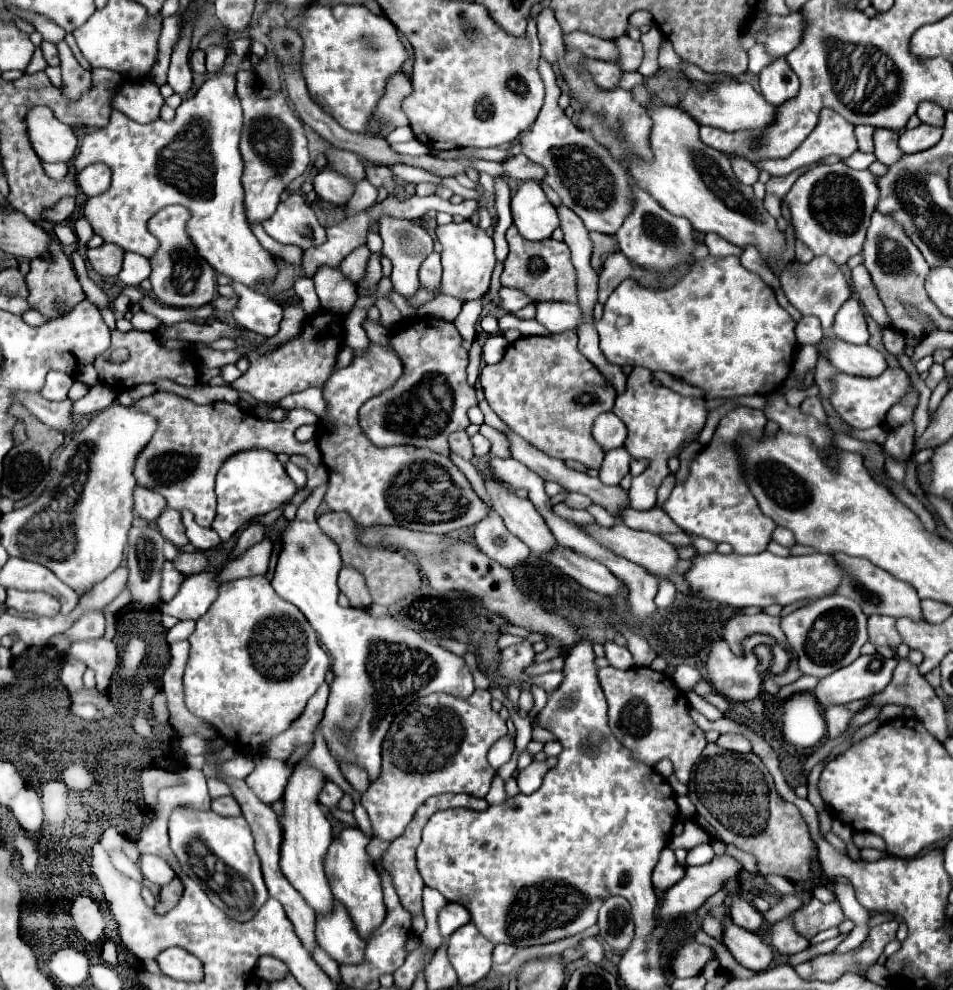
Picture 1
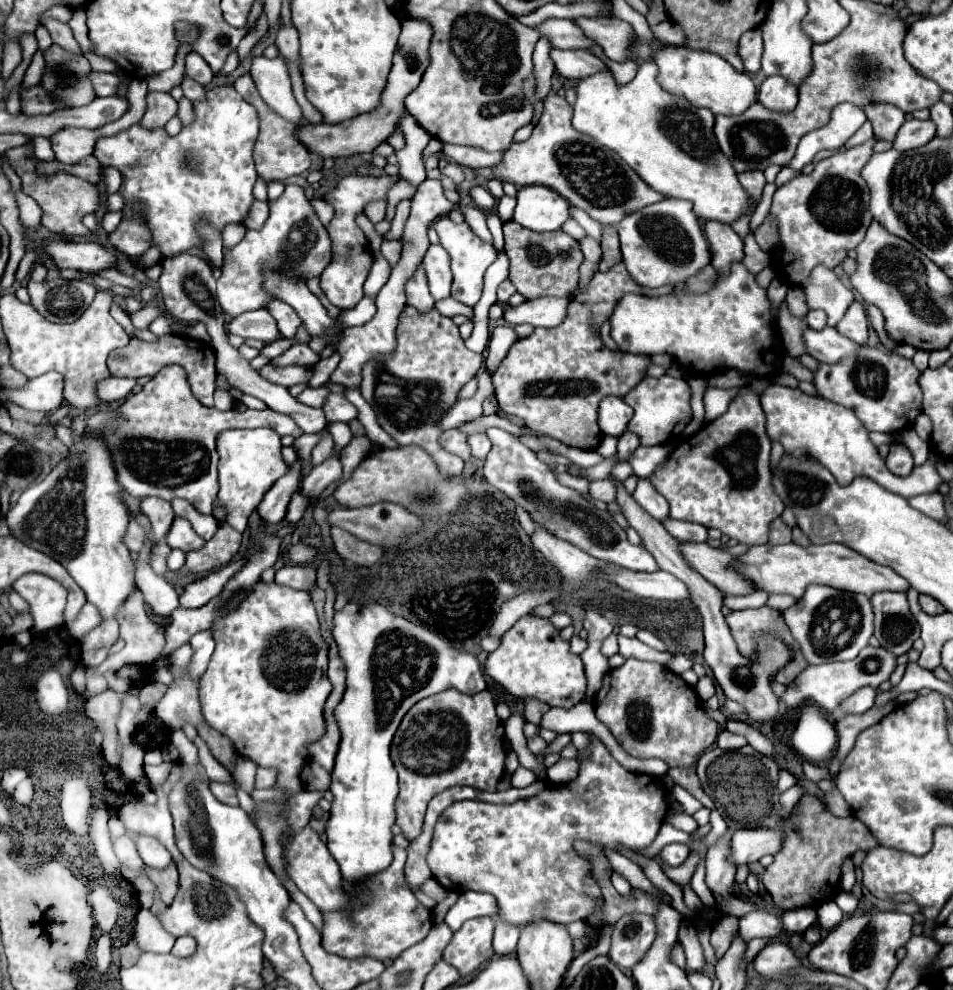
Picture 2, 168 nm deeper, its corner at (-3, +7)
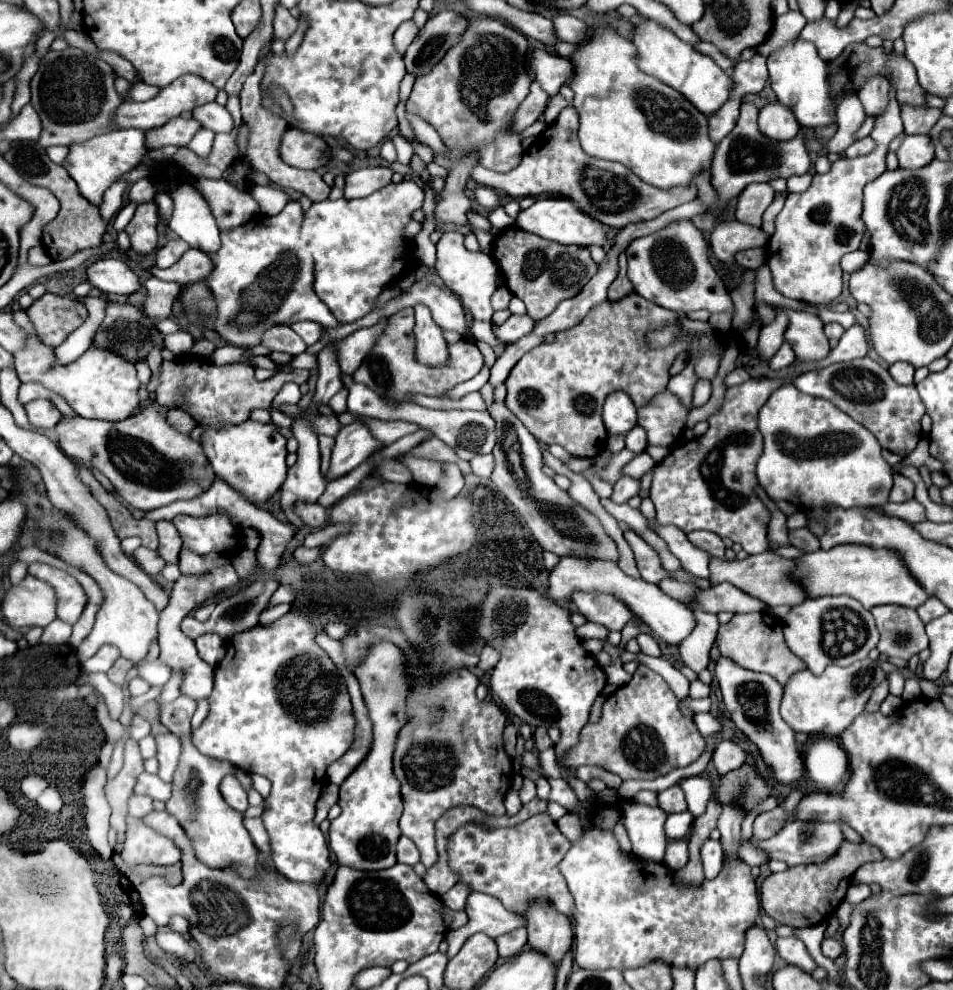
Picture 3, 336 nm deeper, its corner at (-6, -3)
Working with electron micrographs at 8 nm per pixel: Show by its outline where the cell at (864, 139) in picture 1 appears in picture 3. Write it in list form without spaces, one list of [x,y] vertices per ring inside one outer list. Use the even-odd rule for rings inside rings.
[[[863,137],[863,139],[859,139],[859,141],[855,141],[847,151],[845,151],[845,155],[847,157],[857,157],[857,155],[867,155],[867,153],[871,153],[875,149],[875,141],[871,139],[871,137]]]

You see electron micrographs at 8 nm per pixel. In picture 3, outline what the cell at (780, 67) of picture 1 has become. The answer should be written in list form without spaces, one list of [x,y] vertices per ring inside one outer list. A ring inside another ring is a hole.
[[[773,101],[767,103],[763,109],[759,109],[759,129],[763,135],[771,139],[787,141],[799,133],[801,125],[797,125],[797,117],[793,117],[793,109],[781,105],[779,101]]]

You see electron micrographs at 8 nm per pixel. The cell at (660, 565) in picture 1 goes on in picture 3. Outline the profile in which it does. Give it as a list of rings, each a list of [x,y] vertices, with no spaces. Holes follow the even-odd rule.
[[[771,551],[761,553],[761,555],[749,555],[743,561],[737,561],[737,559],[727,561],[727,559],[719,559],[719,557],[711,557],[709,559],[709,571],[711,571],[709,581],[711,581],[711,585],[719,585],[723,581],[729,581],[735,587],[739,587],[741,591],[749,593],[751,597],[763,601],[769,607],[777,607],[777,605],[791,605],[793,607],[793,605],[799,605],[801,601],[805,601],[805,593],[797,583],[793,583],[787,577],[791,565],[793,565],[793,561],[783,559]]]

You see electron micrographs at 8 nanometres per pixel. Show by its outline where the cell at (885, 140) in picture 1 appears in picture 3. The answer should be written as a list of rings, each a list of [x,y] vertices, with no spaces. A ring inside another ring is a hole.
[[[885,77],[869,79],[859,91],[859,101],[867,117],[879,117],[889,105],[889,81]]]

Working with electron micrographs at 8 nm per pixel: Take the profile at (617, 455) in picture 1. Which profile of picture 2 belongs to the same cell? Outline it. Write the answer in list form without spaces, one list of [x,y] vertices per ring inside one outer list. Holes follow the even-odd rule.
[[[624,431],[620,437],[618,437],[618,457],[620,459],[626,459],[628,455],[632,455],[640,445],[640,437],[632,431]]]

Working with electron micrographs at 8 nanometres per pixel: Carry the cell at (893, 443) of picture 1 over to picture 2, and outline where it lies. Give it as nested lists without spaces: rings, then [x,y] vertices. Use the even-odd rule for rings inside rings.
[[[902,443],[892,445],[892,447],[890,447],[890,453],[888,453],[888,457],[886,457],[886,467],[888,467],[894,475],[898,475],[898,477],[910,475],[910,471],[914,469],[914,461],[912,461],[910,451],[908,451]]]

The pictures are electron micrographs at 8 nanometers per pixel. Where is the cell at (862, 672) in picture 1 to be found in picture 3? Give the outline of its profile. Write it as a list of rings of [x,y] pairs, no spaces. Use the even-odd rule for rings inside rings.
[[[871,659],[855,661],[849,667],[829,665],[819,677],[813,675],[809,669],[805,669],[785,685],[781,715],[791,725],[793,731],[807,735],[839,737],[853,723],[853,719],[859,713],[863,713],[867,697],[881,681],[885,681],[885,677],[887,677],[885,671]]]

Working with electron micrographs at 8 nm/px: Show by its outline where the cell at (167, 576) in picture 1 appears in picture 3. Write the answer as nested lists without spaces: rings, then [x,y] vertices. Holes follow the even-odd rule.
[[[139,547],[133,555],[133,559],[139,563],[139,567],[149,575],[149,577],[155,577],[163,571],[165,567],[165,561],[161,561],[159,553],[153,551],[153,549],[147,549],[147,547]]]

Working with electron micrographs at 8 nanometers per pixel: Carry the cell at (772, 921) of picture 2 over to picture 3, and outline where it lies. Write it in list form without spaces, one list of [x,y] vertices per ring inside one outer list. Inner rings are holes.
[[[779,937],[775,941],[775,949],[783,961],[801,967],[807,973],[811,973],[817,967],[817,963],[809,957],[805,945],[797,937]]]

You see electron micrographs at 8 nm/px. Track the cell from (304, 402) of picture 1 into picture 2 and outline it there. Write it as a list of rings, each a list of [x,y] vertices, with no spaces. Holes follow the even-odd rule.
[[[326,383],[330,387],[330,399],[326,399],[324,403],[324,413],[326,419],[332,421],[352,421],[358,417],[358,409],[352,403],[346,403],[346,397],[342,395],[342,387],[334,385],[334,383]]]

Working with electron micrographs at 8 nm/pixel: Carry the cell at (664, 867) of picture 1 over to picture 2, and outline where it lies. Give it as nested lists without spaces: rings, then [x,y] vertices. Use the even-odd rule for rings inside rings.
[[[670,843],[670,845],[666,845],[666,847],[660,851],[660,857],[662,857],[664,863],[678,867],[678,865],[682,865],[682,863],[686,861],[688,853],[690,853],[688,845],[684,845],[684,843]]]

